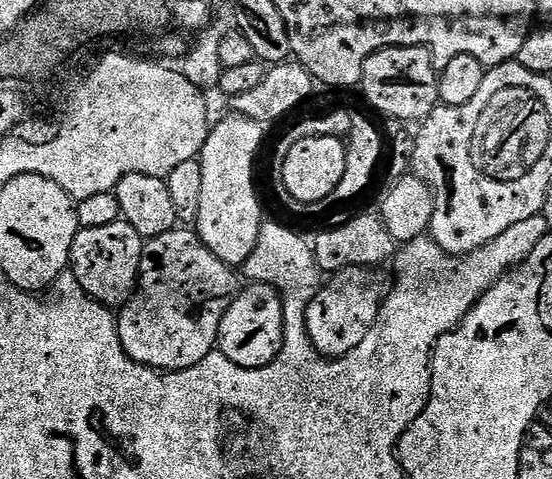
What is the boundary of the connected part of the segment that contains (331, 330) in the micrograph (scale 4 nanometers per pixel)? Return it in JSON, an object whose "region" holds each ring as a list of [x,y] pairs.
{"region":[[[345,267],[339,273],[330,274],[328,281],[331,282],[328,285],[326,282],[320,288],[319,294],[307,308],[307,334],[321,356],[334,359],[344,357],[349,351],[353,351],[357,343],[361,343],[361,339],[369,335],[373,323],[377,323],[379,312],[389,292],[389,277],[375,267]]]}

